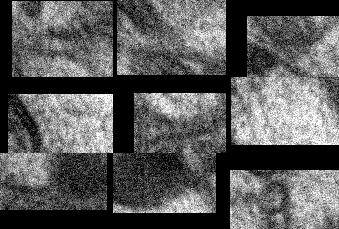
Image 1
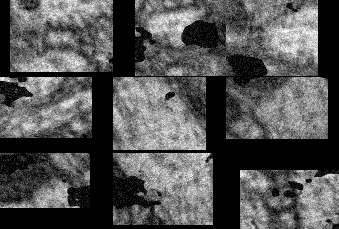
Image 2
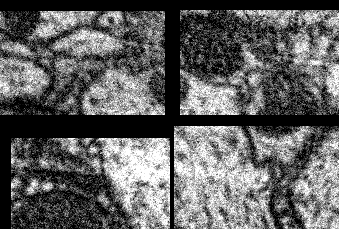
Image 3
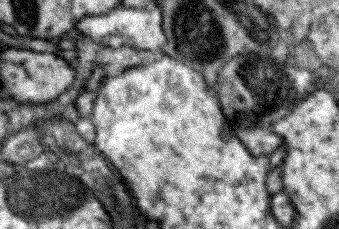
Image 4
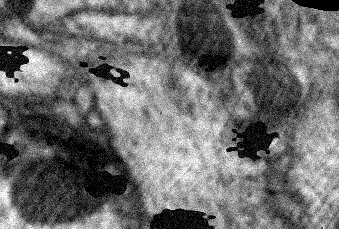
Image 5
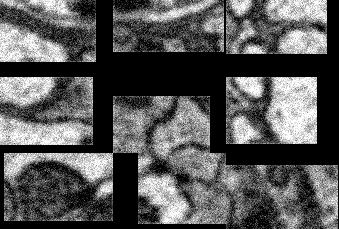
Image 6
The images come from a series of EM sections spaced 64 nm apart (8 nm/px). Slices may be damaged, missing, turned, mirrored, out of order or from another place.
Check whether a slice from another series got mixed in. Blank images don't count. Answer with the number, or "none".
6

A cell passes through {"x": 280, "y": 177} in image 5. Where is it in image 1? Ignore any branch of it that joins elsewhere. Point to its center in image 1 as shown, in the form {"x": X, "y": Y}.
{"x": 274, "y": 201}

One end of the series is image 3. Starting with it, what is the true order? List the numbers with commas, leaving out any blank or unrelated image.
3, 5, 4, 1, 2

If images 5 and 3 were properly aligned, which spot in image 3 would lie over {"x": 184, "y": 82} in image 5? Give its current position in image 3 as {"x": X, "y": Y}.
{"x": 189, "y": 95}

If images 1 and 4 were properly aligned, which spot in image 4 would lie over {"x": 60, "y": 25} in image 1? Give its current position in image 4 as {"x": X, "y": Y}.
{"x": 55, "y": 33}

